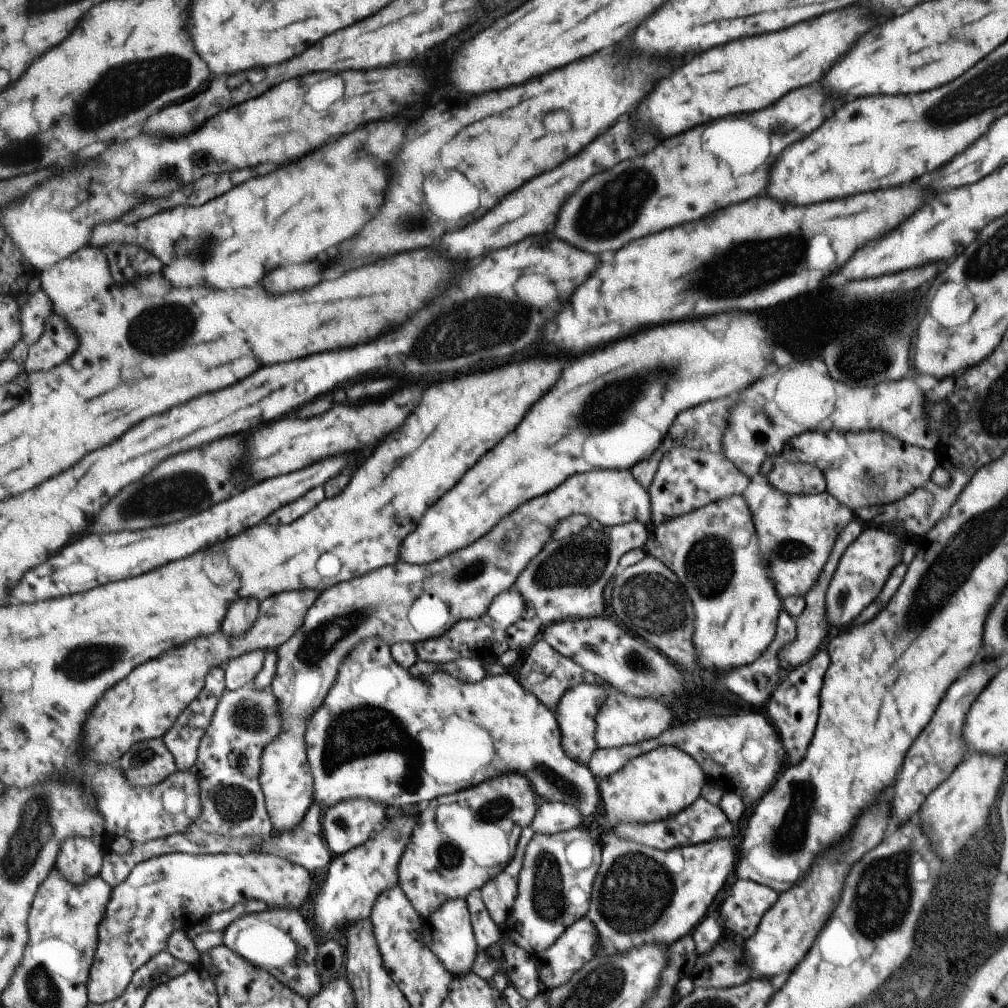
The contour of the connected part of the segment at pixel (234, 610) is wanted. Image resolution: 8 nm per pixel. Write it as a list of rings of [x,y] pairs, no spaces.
[[[239,599],[229,607],[221,632],[229,637],[246,635],[260,615],[259,600]]]

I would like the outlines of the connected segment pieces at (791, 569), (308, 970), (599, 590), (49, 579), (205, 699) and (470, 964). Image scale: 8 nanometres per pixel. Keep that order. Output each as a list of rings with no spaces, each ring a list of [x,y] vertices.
[[[759,473],[749,479],[742,495],[751,509],[759,554],[768,564],[769,576],[781,600],[790,596],[804,598],[827,562],[839,531],[855,514],[825,491],[787,496],[769,485],[768,477]]]
[[[271,909],[248,914],[224,930],[224,944],[259,969],[268,970],[301,998],[310,1000],[323,991],[323,979],[317,970],[317,936],[307,920],[293,909]]]
[[[633,521],[615,527],[602,526],[598,532],[587,527],[583,532],[569,538],[554,539],[545,545],[540,554],[520,574],[513,589],[517,589],[524,596],[529,610],[541,619],[545,628],[569,619],[605,616],[605,594],[603,594],[605,586],[611,582],[611,576],[615,574],[625,554],[633,549],[643,549],[650,535],[651,530],[645,523]]]
[[[331,458],[325,462],[319,462],[315,466],[308,466],[305,470],[289,473],[287,476],[273,477],[273,480],[265,480],[253,488],[247,488],[245,492],[233,496],[229,502],[217,504],[207,512],[201,512],[197,516],[185,518],[177,524],[163,526],[163,528],[149,528],[143,532],[121,532],[121,534],[105,534],[105,536],[83,536],[75,544],[63,548],[55,556],[51,556],[45,564],[33,568],[33,572],[25,574],[25,580],[13,590],[13,596],[17,596],[23,602],[39,602],[49,598],[59,598],[65,594],[85,592],[101,584],[109,584],[123,578],[133,578],[139,574],[145,574],[149,570],[155,570],[163,564],[169,564],[179,558],[187,558],[203,548],[209,548],[217,542],[225,542],[247,528],[253,528],[267,520],[273,512],[285,504],[291,504],[305,496],[305,492],[323,486],[331,478],[335,478],[341,468],[345,468],[347,460]]]
[[[213,667],[206,676],[206,686],[201,694],[197,696],[191,704],[181,713],[175,726],[165,734],[162,738],[167,745],[167,748],[176,757],[176,763],[179,771],[190,771],[197,764],[199,756],[199,747],[202,738],[206,735],[209,726],[211,726],[212,718],[218,702],[225,694],[226,688],[226,669],[225,667]]]
[[[465,899],[448,900],[425,922],[425,941],[454,976],[463,976],[475,967],[480,946],[472,923],[472,912]]]

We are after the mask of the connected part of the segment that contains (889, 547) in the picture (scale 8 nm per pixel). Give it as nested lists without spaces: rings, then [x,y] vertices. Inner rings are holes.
[[[870,526],[861,531],[839,557],[839,562],[824,592],[828,626],[847,626],[877,598],[891,569],[901,563],[903,546],[909,540],[909,537],[901,540],[891,530],[877,526]]]

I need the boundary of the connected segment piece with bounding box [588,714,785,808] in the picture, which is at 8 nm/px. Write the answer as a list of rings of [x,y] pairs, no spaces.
[[[737,714],[727,718],[697,718],[695,722],[667,728],[657,738],[643,743],[617,748],[599,748],[595,751],[588,767],[602,780],[606,776],[620,771],[633,758],[647,754],[661,745],[679,747],[688,752],[701,766],[706,774],[713,776],[717,784],[727,793],[738,794],[747,808],[757,804],[759,798],[775,782],[775,776],[781,768],[785,754],[781,748],[779,736],[773,726],[761,714]]]

